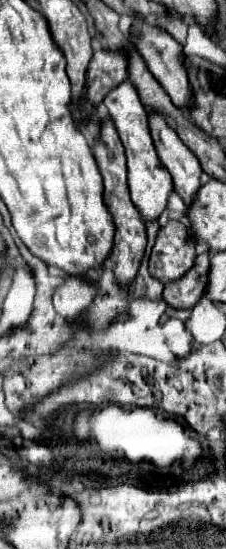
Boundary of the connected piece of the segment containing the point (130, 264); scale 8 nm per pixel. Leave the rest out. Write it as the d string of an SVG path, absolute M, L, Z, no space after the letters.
M109 118L103 120L103 132L101 132L101 140L95 142L95 160L99 166L99 172L103 176L105 182L105 206L109 208L111 216L113 216L113 224L115 224L115 236L113 236L113 250L109 254L109 258L115 264L113 272L115 278L119 282L119 286L127 288L139 269L139 264L143 260L145 254L145 244L147 244L147 228L145 222L141 220L139 210L133 206L131 198L129 198L129 186L127 186L127 166L125 166L125 148L119 140L119 134L113 126L113 122Z

